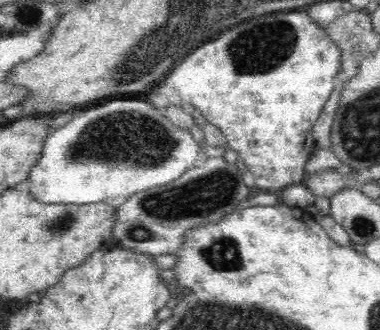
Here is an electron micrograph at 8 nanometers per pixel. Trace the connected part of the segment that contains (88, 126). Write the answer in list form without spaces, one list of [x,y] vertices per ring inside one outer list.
[[[133,98],[107,100],[98,107],[75,112],[61,128],[53,130],[40,149],[39,160],[29,170],[28,194],[41,203],[86,205],[107,198],[131,196],[147,189],[169,184],[183,176],[189,168],[198,166],[206,155],[191,132],[175,128],[165,111],[151,102]]]

